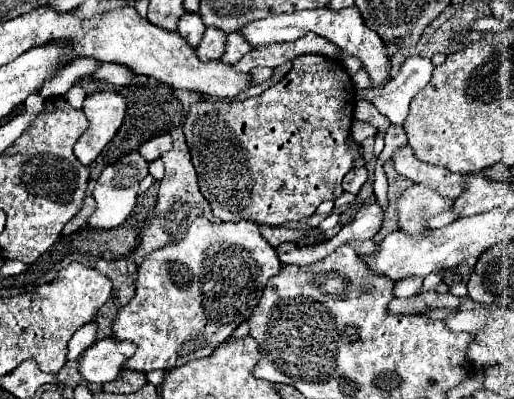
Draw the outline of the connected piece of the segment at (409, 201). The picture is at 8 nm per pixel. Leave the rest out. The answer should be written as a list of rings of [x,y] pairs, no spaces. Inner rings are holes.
[[[413,184],[401,194],[397,202],[399,228],[407,234],[421,234],[427,230],[423,226],[423,220],[447,210],[451,204],[453,204],[451,198],[443,198],[427,186]]]

